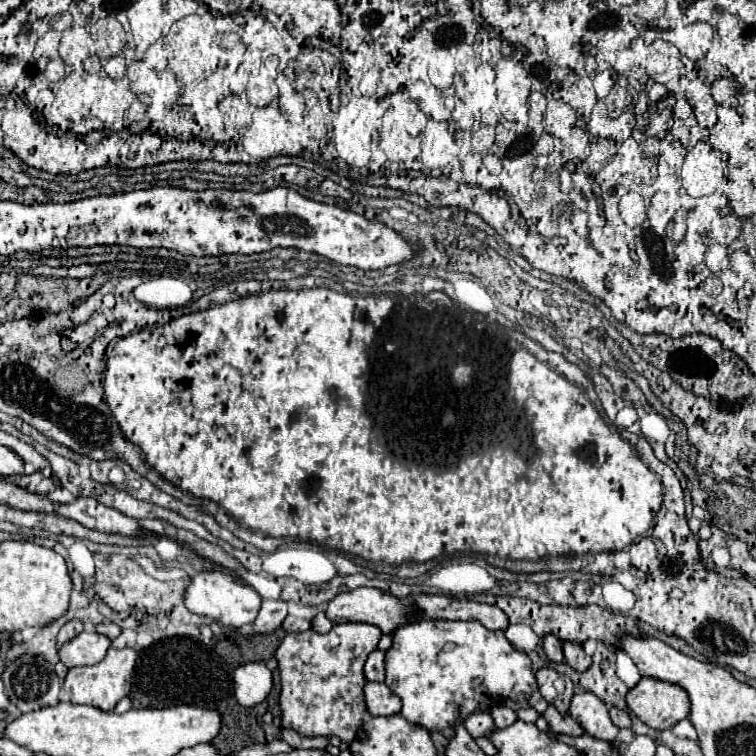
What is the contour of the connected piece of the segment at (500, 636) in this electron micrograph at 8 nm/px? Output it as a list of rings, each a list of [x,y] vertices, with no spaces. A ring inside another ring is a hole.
[[[423,619],[397,629],[397,633],[393,633],[393,647],[387,651],[387,657],[385,657],[385,671],[387,671],[385,683],[403,701],[401,715],[407,721],[421,723],[429,731],[439,729],[445,737],[453,733],[449,729],[449,723],[463,721],[465,717],[477,711],[489,711],[491,705],[507,697],[513,701],[525,701],[537,689],[537,681],[531,671],[531,659],[523,651],[517,651],[507,641],[503,631],[485,629],[479,621]],[[447,643],[453,643],[455,647],[449,651],[443,651]]]

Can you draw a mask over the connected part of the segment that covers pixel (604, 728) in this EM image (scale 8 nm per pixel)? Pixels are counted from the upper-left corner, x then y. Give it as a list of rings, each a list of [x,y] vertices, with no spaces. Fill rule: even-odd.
[[[577,693],[571,699],[569,715],[595,739],[613,741],[619,733],[619,727],[613,725],[607,705],[593,693]]]

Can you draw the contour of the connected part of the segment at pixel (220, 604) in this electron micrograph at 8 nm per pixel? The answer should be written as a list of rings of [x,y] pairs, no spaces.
[[[205,571],[193,575],[191,585],[185,591],[185,605],[191,613],[207,615],[221,625],[243,627],[251,625],[257,619],[257,613],[261,609],[261,595],[251,585],[239,583],[225,571]]]

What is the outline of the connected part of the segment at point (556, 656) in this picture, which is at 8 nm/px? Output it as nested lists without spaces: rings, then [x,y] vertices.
[[[545,635],[543,637],[543,651],[545,651],[545,655],[551,659],[551,661],[555,661],[555,663],[561,663],[563,661],[563,649],[561,649],[561,639],[557,639],[557,637],[553,637],[553,635]]]

